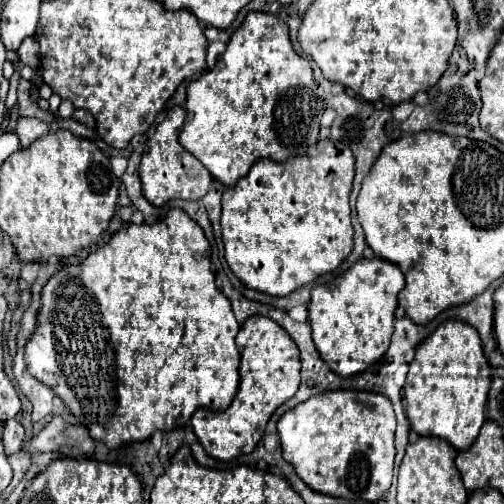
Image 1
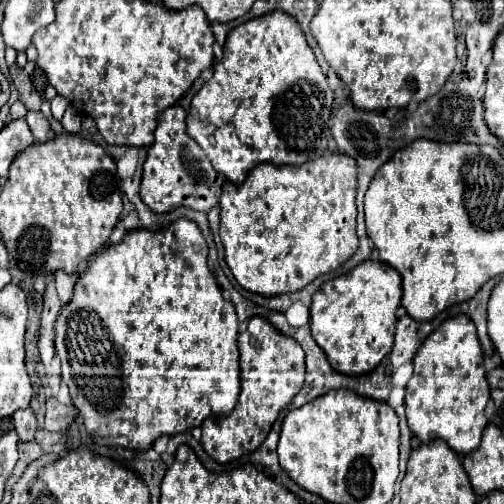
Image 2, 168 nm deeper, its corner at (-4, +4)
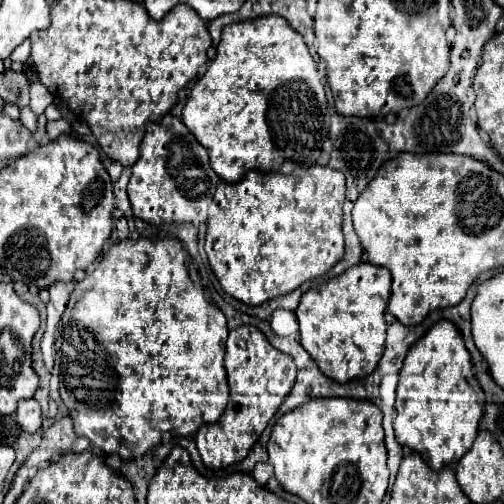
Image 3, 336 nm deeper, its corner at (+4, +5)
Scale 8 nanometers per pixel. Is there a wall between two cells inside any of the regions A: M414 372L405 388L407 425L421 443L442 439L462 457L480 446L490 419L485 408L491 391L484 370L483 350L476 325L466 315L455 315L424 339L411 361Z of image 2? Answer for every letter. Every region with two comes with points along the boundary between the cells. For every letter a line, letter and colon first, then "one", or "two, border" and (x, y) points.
A: one

